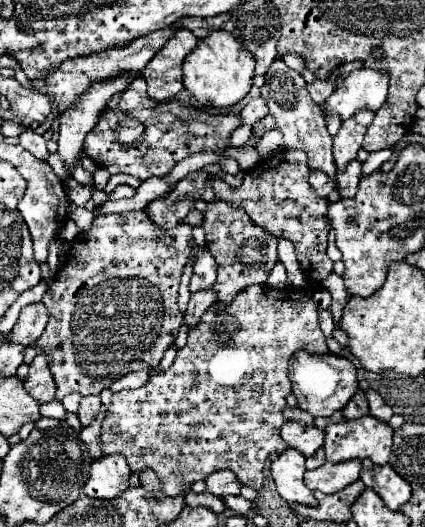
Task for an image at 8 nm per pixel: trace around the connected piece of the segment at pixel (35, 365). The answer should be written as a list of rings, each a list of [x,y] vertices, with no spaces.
[[[41,352],[31,362],[29,376],[25,378],[25,390],[41,404],[55,400],[55,382],[51,376],[51,370],[49,370],[47,354]]]

